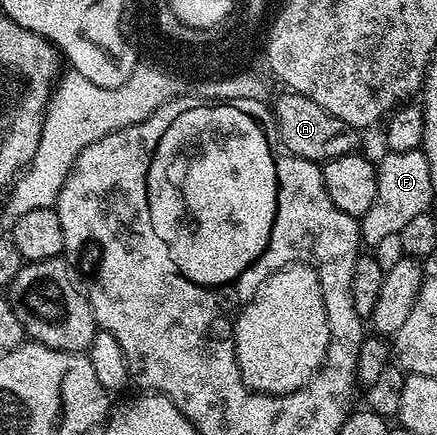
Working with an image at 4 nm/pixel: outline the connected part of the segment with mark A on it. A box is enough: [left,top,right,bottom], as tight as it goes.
[273,91,360,165]

